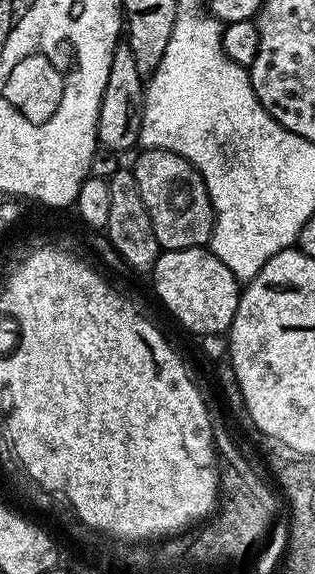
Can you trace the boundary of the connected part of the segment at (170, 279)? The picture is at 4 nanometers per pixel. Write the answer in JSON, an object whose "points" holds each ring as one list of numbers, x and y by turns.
{"points":[[208,247,162,251,153,267,151,279,158,298,183,327,201,332,202,337,228,333,243,288,235,274,231,274,231,270,227,270,227,266,223,266]]}

